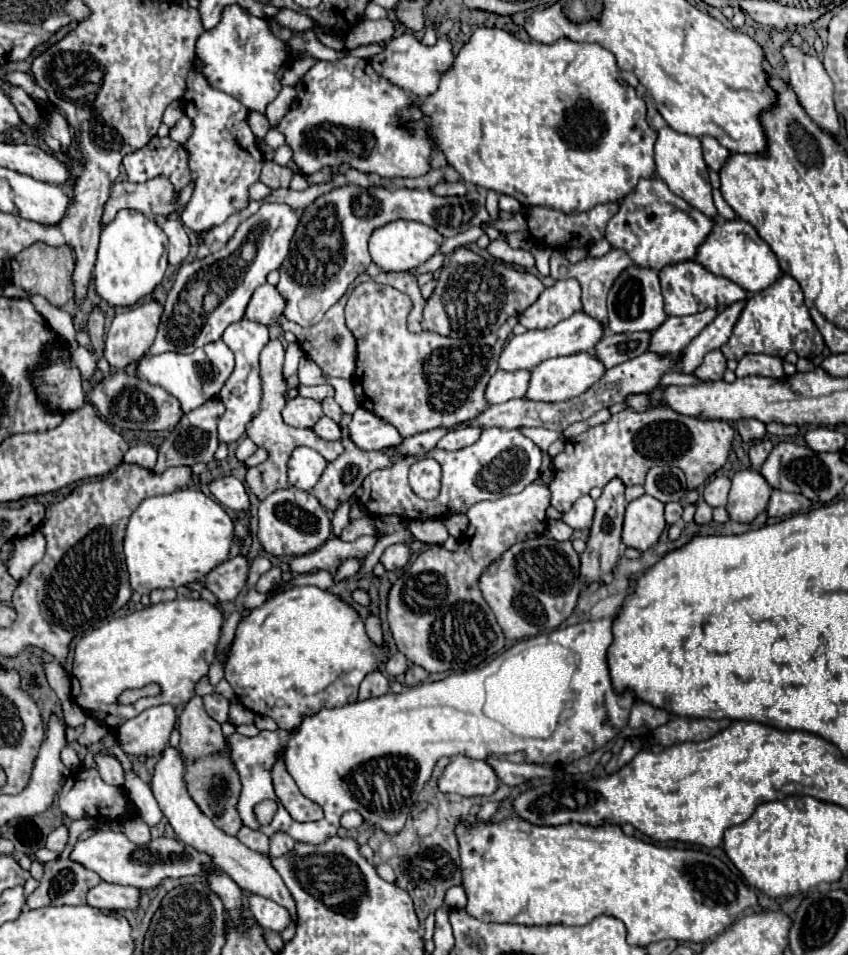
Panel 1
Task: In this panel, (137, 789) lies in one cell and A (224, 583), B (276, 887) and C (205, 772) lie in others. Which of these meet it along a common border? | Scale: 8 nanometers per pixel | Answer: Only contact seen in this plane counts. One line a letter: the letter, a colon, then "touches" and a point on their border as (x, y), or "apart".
A: apart
B: touches (156, 800)
C: apart

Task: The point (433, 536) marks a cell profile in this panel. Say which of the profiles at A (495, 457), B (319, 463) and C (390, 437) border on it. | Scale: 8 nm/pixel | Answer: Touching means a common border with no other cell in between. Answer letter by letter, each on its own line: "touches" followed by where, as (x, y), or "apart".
A: touches (427, 519)
B: apart
C: apart

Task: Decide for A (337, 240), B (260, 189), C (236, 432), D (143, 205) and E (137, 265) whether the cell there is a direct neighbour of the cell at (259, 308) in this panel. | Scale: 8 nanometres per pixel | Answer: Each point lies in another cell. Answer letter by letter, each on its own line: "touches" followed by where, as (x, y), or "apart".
A: touches (282, 297)
B: apart
C: touches (257, 322)
D: apart
E: apart

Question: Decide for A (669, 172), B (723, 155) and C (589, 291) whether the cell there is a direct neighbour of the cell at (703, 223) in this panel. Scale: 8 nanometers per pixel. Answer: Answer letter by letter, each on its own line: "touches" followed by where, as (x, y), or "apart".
A: touches (683, 199)
B: apart
C: touches (625, 252)

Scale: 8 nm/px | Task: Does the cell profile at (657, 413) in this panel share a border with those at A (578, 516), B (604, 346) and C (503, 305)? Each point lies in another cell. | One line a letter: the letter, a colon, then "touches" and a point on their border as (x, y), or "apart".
A: touches (574, 502)
B: apart
C: apart

